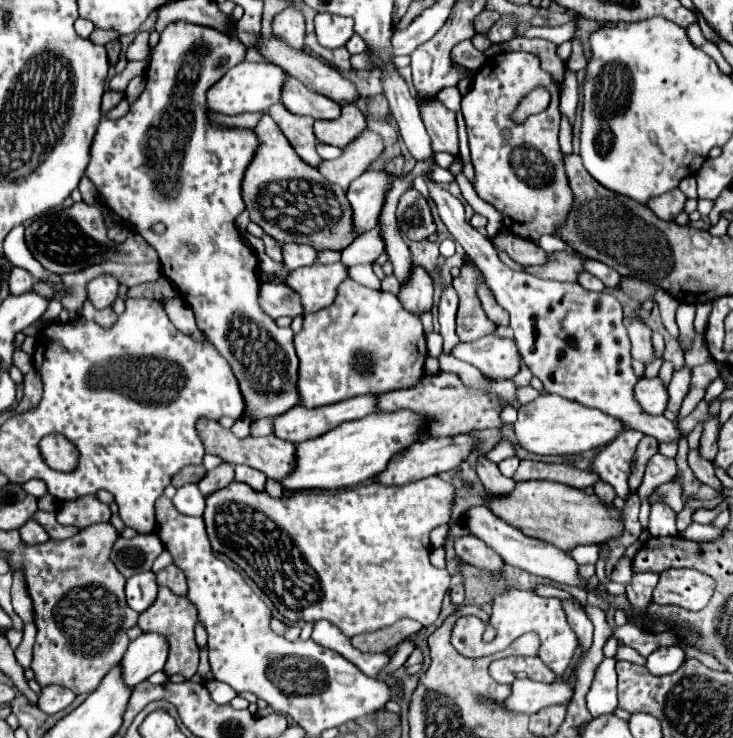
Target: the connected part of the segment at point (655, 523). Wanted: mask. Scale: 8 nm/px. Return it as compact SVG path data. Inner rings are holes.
M663 502L653 504L647 530L651 536L677 536L679 532L675 528L675 512Z

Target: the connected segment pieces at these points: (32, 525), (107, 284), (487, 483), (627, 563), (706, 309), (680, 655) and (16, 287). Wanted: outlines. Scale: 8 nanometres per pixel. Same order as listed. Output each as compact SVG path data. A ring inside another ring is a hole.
M29 520L25 526L21 526L19 532L21 532L21 540L25 544L41 544L41 542L45 542L50 538L47 530L35 520Z
M99 276L87 284L87 298L97 310L101 310L113 304L117 298L117 288L119 282L113 276Z
M487 456L477 458L477 474L479 474L481 484L485 486L485 492L507 494L515 488L515 482L511 478L505 478L499 472L499 466L495 462L491 462Z
M621 556L621 560L615 564L615 568L611 572L611 580L619 582L623 586L627 586L631 582L631 558Z
M711 302L696 305L694 328L697 333L703 333L705 331L711 310Z
M661 646L653 654L647 656L647 670L653 674L671 674L675 672L685 660L685 652L679 646Z
M13 266L9 272L9 292L25 294L31 290L31 286L33 286L33 276L29 276L29 272L25 272L23 268Z

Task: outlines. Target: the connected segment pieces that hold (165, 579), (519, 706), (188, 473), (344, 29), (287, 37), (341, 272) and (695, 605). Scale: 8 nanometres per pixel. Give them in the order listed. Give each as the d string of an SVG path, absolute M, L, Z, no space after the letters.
M169 564L167 568L163 568L163 570L157 574L157 584L159 584L159 586L167 586L167 588L173 590L173 594L177 594L177 596L185 596L185 592L187 592L185 576L183 576L183 572L181 572L175 564Z
M515 680L513 692L509 694L507 700L501 702L501 706L505 710L531 716L551 704L569 704L571 698L573 690L569 688L567 682L543 684L535 680Z
M203 466L181 468L181 472L177 472L177 476L173 476L173 486L181 488L187 482L199 482L203 476L205 476L205 468Z
M317 14L315 16L315 34L321 46L341 48L353 36L353 20L343 16Z
M285 8L273 18L273 34L281 36L291 48L303 48L305 40L303 14L293 8Z
M315 262L311 266L291 270L285 278L285 284L289 284L299 294L303 314L309 314L333 304L337 286L345 278L347 278L347 268L341 262L329 266Z
M665 570L653 592L657 604L677 604L685 610L701 610L707 606L715 590L713 578L697 570Z

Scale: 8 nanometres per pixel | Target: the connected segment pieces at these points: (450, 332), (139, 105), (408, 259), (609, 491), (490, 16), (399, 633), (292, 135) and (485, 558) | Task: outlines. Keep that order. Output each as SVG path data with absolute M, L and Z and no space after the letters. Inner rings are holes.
M453 286L445 288L439 304L439 324L441 324L441 336L443 336L443 354L451 354L451 350L457 346L457 334L455 334L455 314L457 314L457 294Z
M171 22L167 24L167 28L161 32L161 40L159 44L153 48L151 54L151 64L149 70L145 74L145 90L141 92L141 96L137 98L137 102L129 108L129 112L119 118L119 120L107 120L103 118L101 124L97 126L97 134L93 138L93 146L91 146L91 160L89 166L85 170L85 176L95 184L95 188L99 190L99 196L103 198L103 202L123 218L125 226L135 230L137 234L141 234L159 254L161 260L161 268L163 268L163 276L169 278L177 290L185 296L187 304L191 306L195 320L197 320L197 328L203 332L203 336L217 348L217 352L221 352L221 356L225 356L225 360L229 362L229 366L233 368L233 374L237 376L241 394L245 396L245 414L253 416L253 418L267 418L267 416L279 416L285 414L287 410L291 410L293 406L297 406L301 402L299 392L297 392L297 376L299 376L299 358L295 354L293 348L293 332L291 328L279 328L273 318L269 318L257 304L257 292L259 292L259 266L257 266L257 256L245 248L245 244L241 242L241 236L235 228L235 218L245 210L243 198L241 198L241 180L243 180L243 172L247 168L247 164L251 162L255 148L257 148L257 138L253 134L253 130L247 128L221 128L215 126L207 120L207 108L205 108L205 92L235 64L239 64L245 56L245 46L233 38L227 36L219 30L213 30L209 26L199 26L199 24L191 24L191 22ZM163 222L167 226L167 230L163 234L157 234L151 230L153 224Z
M431 160L429 164L421 164L417 162L417 166L405 174L405 176L393 176L393 184L389 188L389 192L385 194L385 204L381 208L381 214L379 214L379 228L381 228L381 238L385 242L385 252L393 264L393 274L395 278L399 280L399 284L405 284L413 272L413 256L411 256L411 250L409 246L405 244L401 232L399 232L399 224L397 224L397 218L395 218L395 210L397 210L397 202L401 198L401 194L411 186L411 182L417 178L417 176L429 176L435 180L435 174L433 172L439 172L441 166L437 166L435 160Z
M599 482L597 486L595 486L595 496L599 496L599 500L603 502L603 504L611 504L613 506L613 500L615 500L615 490L613 490L613 486L611 484L607 484L607 482Z
M485 8L485 12L481 12L481 14L475 18L475 30L485 34L485 32L489 32L489 28L493 26L493 22L497 22L497 20L499 20L499 14Z
M403 618L401 622L395 622L391 628L381 628L377 634L361 634L351 638L351 644L363 652L387 652L393 646L399 646L407 636L413 636L421 630L423 626L417 624L415 620Z
M275 104L269 108L269 116L277 122L277 126L283 130L287 140L291 142L293 150L307 162L319 168L321 158L315 150L317 138L313 136L313 118L309 116L295 116L291 114L283 104Z
M471 534L467 536L459 536L455 542L455 552L457 556L471 566L483 568L487 572L499 572L503 568L503 560L501 556L497 556L497 552L493 552L491 548L487 548L487 544Z

